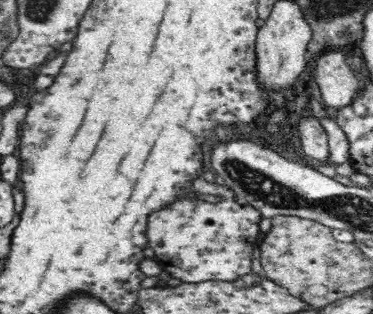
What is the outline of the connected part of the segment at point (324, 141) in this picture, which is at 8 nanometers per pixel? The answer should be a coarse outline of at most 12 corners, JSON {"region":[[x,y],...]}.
{"region":[[303,116],[297,124],[302,152],[326,161],[330,146],[320,119]]}

